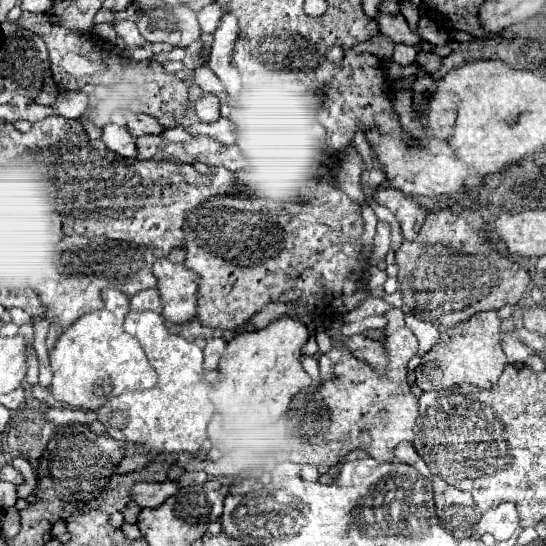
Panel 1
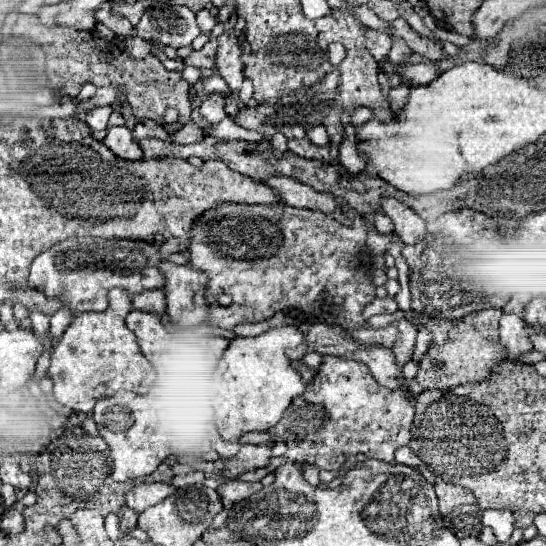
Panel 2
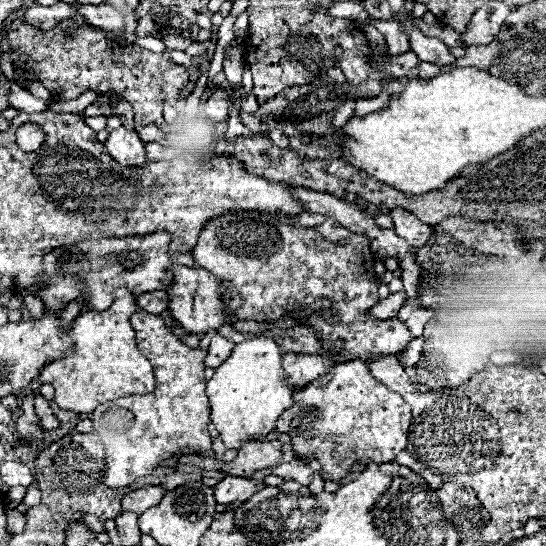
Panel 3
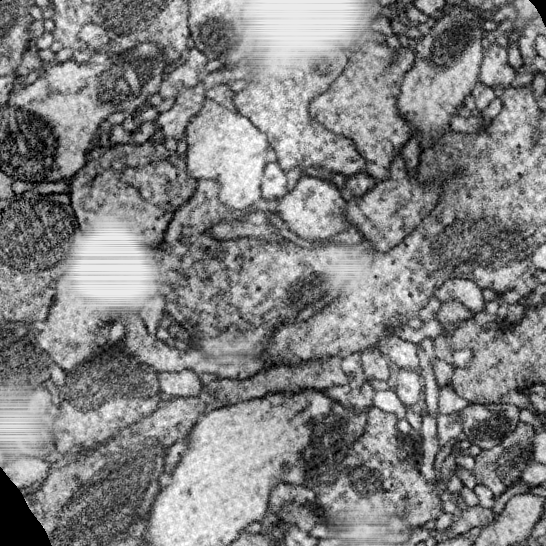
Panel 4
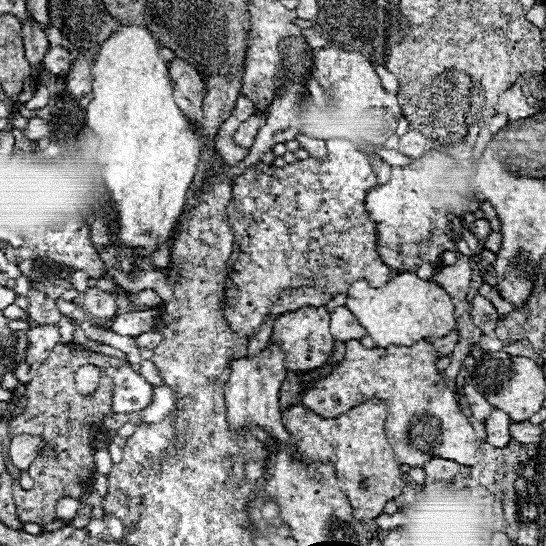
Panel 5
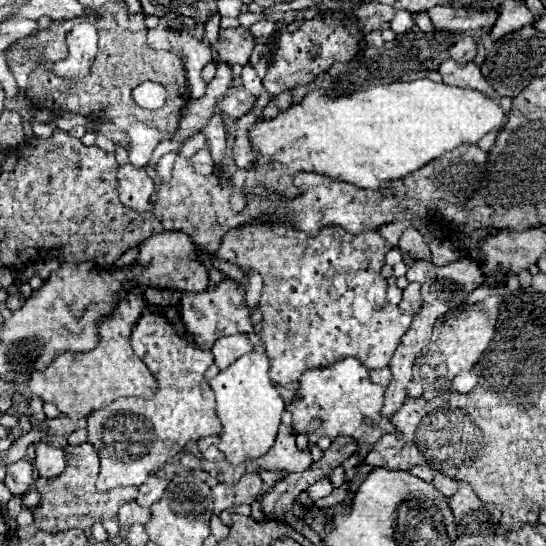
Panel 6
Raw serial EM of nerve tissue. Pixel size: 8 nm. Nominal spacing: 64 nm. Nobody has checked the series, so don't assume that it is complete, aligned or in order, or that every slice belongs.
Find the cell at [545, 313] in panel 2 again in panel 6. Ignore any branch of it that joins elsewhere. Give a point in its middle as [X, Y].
[542, 282]

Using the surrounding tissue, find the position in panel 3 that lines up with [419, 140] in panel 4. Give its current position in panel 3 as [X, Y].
[78, 305]

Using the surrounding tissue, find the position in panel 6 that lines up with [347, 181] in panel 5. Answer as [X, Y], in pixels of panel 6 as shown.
[370, 340]

